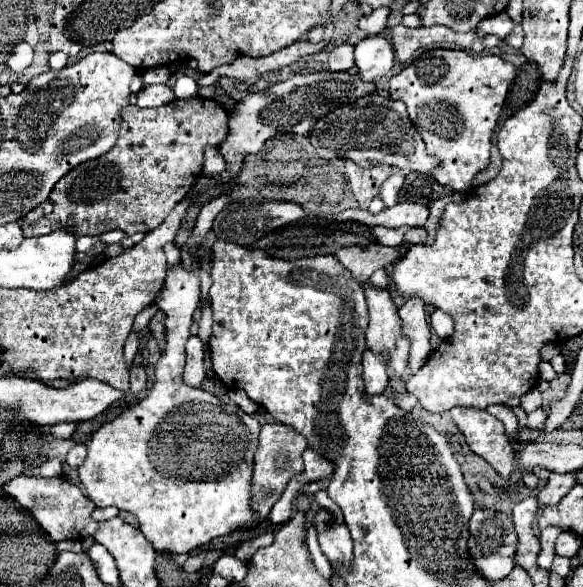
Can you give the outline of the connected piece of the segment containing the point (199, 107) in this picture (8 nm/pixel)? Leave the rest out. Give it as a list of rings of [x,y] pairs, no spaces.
[[[202,97],[174,99],[162,107],[152,107],[152,109],[140,109],[136,105],[128,105],[120,111],[120,119],[122,123],[116,145],[110,151],[106,151],[102,157],[74,167],[54,185],[50,197],[44,203],[40,203],[36,209],[24,215],[22,219],[24,237],[48,235],[64,227],[72,229],[76,237],[98,235],[110,229],[120,229],[126,235],[134,235],[138,231],[148,233],[160,227],[160,223],[164,223],[164,219],[174,209],[174,205],[186,199],[190,189],[196,185],[196,179],[202,173],[206,145],[212,147],[220,145],[228,133],[226,109],[220,103]]]

